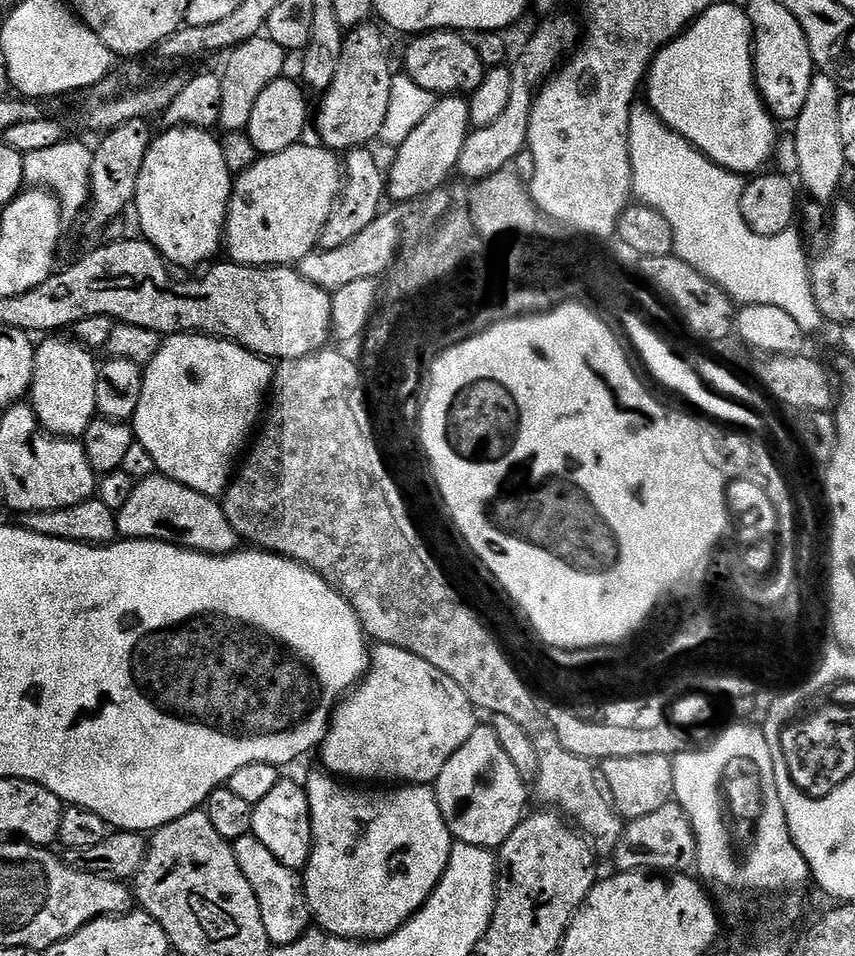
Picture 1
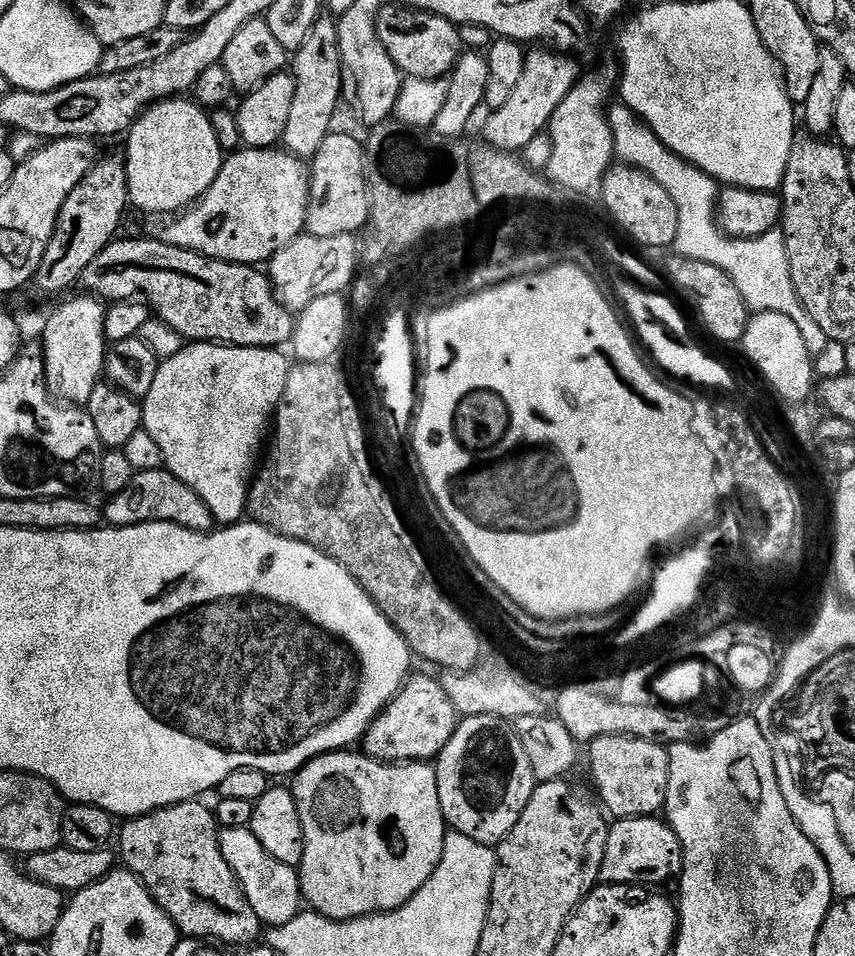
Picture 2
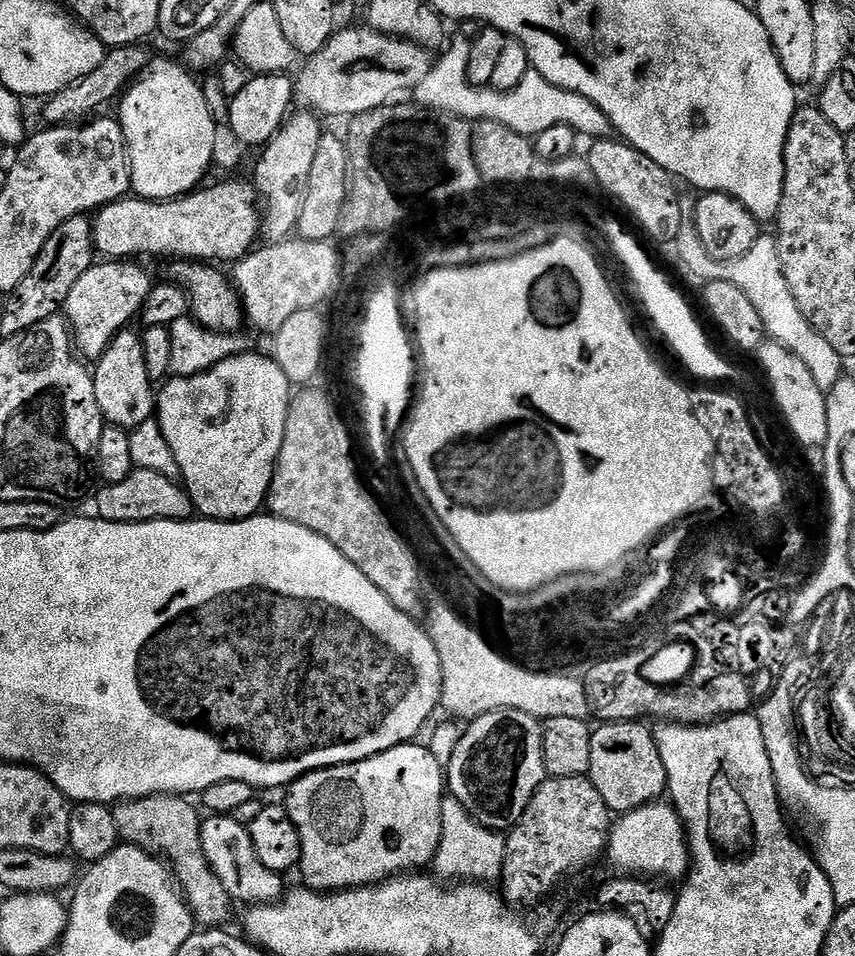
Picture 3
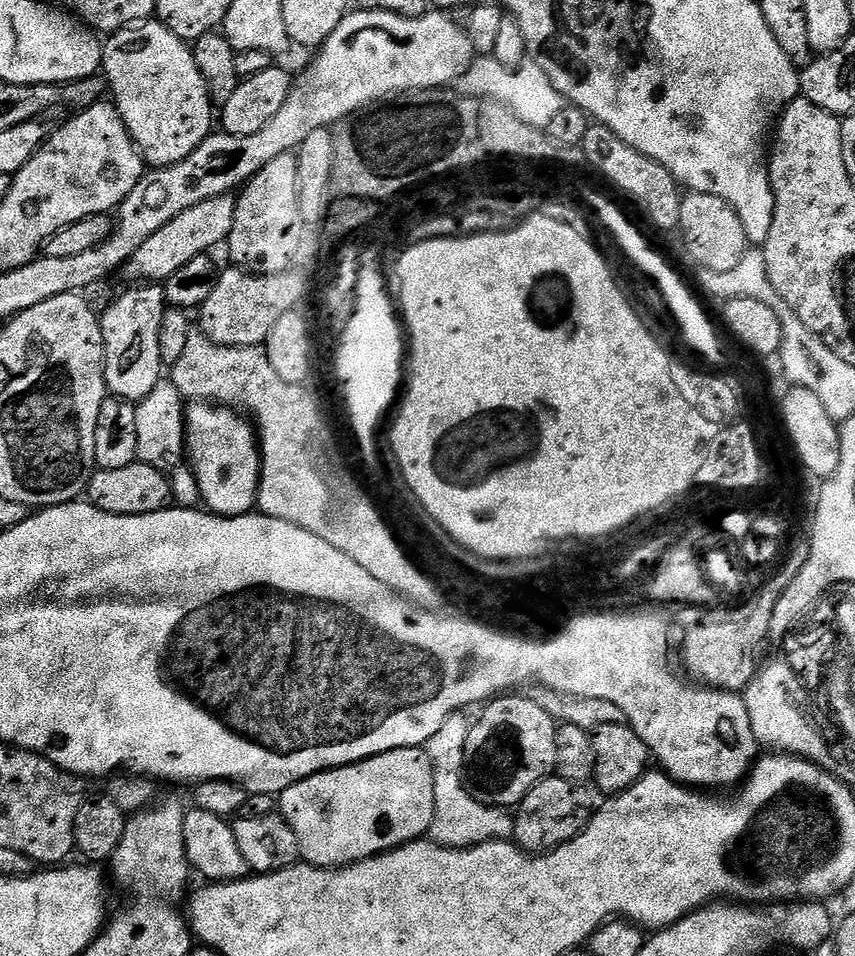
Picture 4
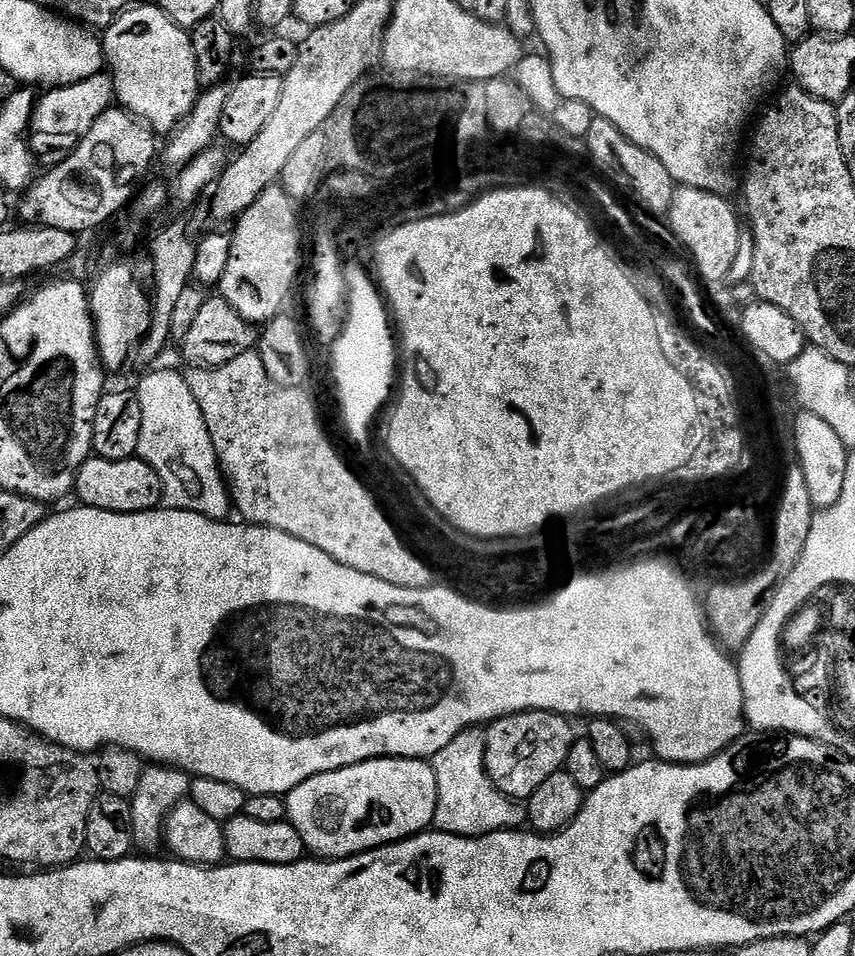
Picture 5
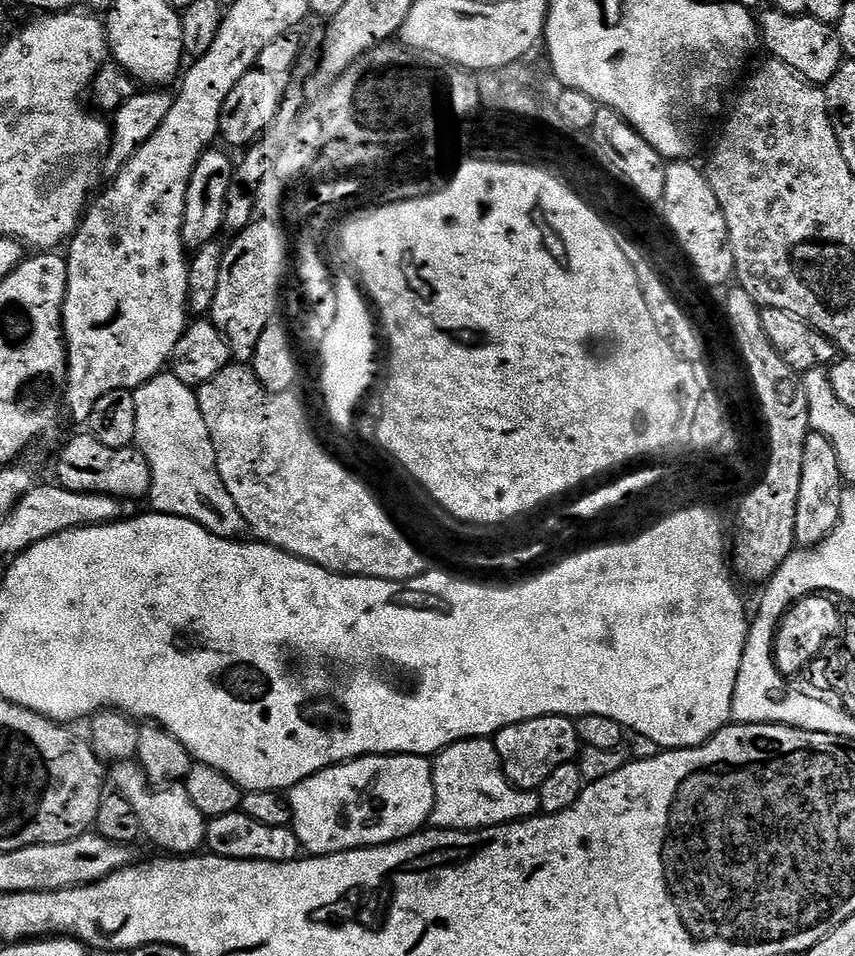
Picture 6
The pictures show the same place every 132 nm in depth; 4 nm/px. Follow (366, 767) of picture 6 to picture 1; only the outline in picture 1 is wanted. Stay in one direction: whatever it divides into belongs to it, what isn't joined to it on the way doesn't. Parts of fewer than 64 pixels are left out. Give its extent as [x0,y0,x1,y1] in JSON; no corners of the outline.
[303,771,454,940]

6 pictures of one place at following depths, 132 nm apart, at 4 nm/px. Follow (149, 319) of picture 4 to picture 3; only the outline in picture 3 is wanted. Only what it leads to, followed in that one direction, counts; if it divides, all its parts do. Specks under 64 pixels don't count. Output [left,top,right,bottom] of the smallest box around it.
[94,330,156,430]

